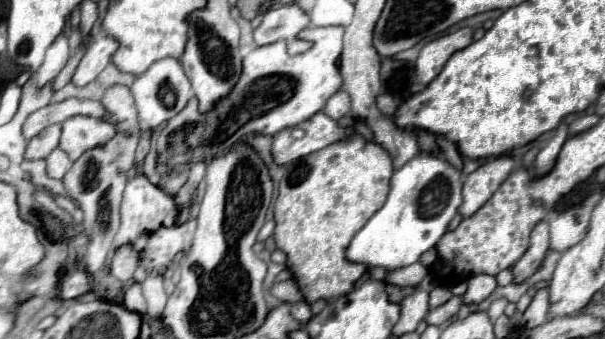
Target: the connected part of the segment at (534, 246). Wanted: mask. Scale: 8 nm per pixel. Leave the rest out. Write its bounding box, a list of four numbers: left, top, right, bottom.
[513,220,549,284]

